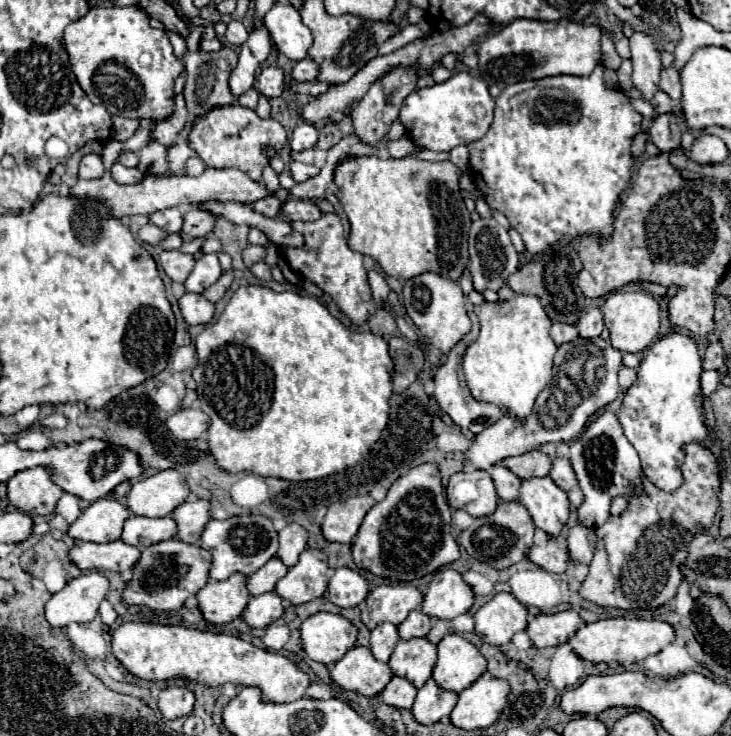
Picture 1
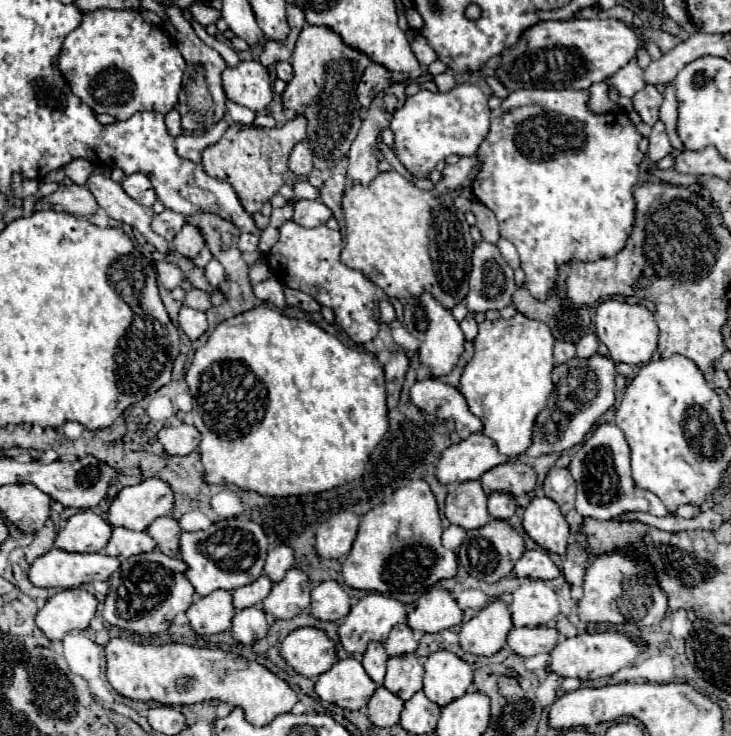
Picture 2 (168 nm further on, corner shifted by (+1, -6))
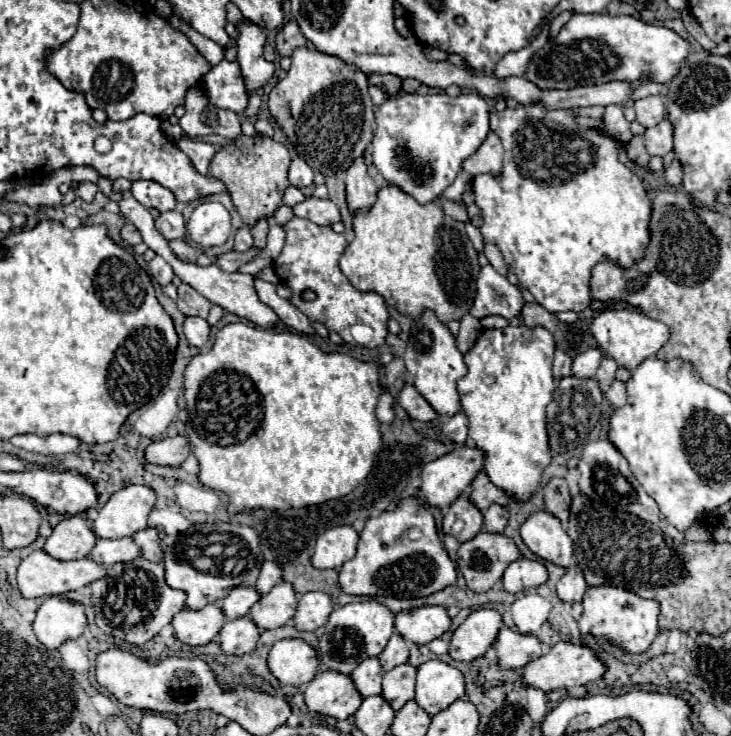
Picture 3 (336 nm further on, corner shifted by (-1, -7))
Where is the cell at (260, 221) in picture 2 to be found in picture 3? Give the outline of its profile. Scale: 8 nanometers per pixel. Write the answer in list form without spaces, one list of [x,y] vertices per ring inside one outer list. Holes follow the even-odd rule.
[[[268,217],[258,219],[252,227],[252,237],[254,237],[254,247],[264,247],[266,245],[266,235],[268,235]]]

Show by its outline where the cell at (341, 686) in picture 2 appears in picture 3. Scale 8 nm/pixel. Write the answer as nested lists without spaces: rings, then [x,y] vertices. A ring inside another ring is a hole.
[[[322,671],[318,673],[306,687],[304,691],[304,699],[310,711],[322,713],[322,715],[330,715],[336,719],[348,719],[352,717],[362,703],[362,695],[356,691],[356,685],[352,683],[350,675],[340,675],[338,671]]]

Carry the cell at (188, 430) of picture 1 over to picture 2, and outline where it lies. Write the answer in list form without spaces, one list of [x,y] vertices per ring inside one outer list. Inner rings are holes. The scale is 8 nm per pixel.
[[[190,424],[168,426],[158,432],[158,440],[170,456],[186,456],[194,452],[200,444],[200,434]]]

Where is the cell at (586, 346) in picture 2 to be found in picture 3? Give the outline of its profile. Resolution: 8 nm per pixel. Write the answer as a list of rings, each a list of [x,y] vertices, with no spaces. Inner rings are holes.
[[[588,349],[584,353],[580,353],[574,363],[572,363],[572,375],[576,377],[592,377],[600,365],[602,353],[600,349]]]

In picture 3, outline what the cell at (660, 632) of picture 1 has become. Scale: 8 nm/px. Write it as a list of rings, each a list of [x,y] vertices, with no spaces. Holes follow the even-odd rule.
[[[560,641],[552,647],[550,653],[542,655],[536,661],[530,661],[524,667],[524,685],[532,685],[544,691],[554,691],[554,689],[570,689],[570,687],[580,687],[586,683],[592,683],[600,679],[606,673],[606,663],[598,657],[598,653],[586,645],[574,645],[570,641]]]

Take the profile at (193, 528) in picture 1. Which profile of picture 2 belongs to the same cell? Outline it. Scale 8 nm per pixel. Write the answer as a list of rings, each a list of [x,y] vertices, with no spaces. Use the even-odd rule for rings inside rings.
[[[162,516],[156,518],[146,532],[156,540],[156,550],[166,554],[166,556],[176,556],[178,554],[178,534],[180,524],[172,516]]]

